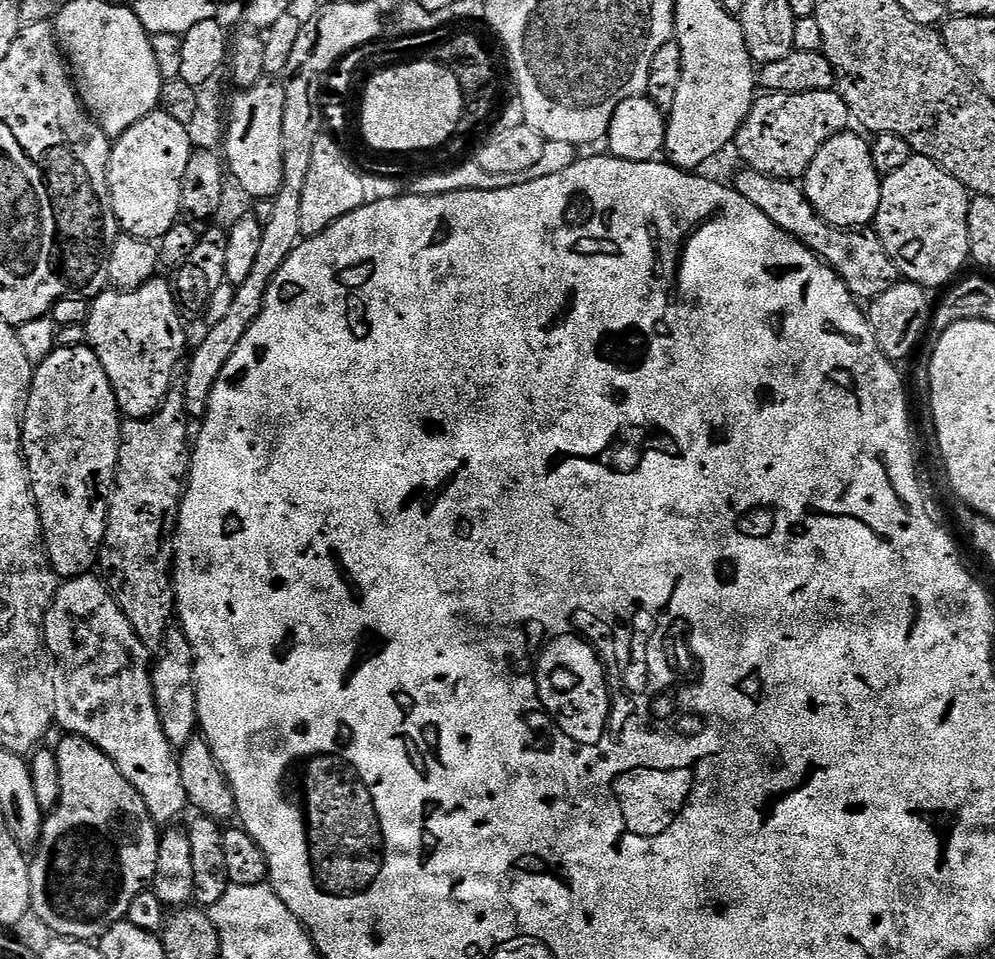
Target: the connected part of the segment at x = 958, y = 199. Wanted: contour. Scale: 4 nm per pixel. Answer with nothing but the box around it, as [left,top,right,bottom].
[874,155,970,290]

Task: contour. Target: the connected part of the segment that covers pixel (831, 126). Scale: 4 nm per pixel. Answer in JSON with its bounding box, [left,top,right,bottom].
[734,91,850,181]

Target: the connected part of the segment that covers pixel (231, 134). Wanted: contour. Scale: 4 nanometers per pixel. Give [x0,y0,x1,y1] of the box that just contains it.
[222,78,286,200]

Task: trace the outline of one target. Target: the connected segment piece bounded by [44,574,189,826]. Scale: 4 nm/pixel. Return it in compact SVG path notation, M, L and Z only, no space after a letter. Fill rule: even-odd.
M95 575L77 576L75 580L65 580L57 587L56 596L52 600L52 604L48 607L48 613L44 616L44 646L47 655L52 655L52 664L50 668L50 685L52 684L52 696L50 695L50 703L52 706L52 715L55 723L64 727L63 731L69 736L81 736L84 740L88 740L94 746L98 746L98 750L102 750L114 762L114 766L118 766L118 770L126 778L126 782L130 782L130 786L134 786L134 790L138 790L138 794L142 794L142 802L146 802L146 810L150 810L150 818L158 826L168 826L183 814L184 808L189 807L188 795L186 794L186 786L182 786L182 774L180 773L180 762L177 753L174 751L171 742L166 738L166 734L162 730L162 722L158 718L158 710L154 702L154 690L152 689L152 669L150 667L150 648L141 642L138 634L134 630L134 626L130 626L130 622L126 618L126 614L122 614L122 610L118 606L118 602L112 597L107 584L103 579L97 578Z

